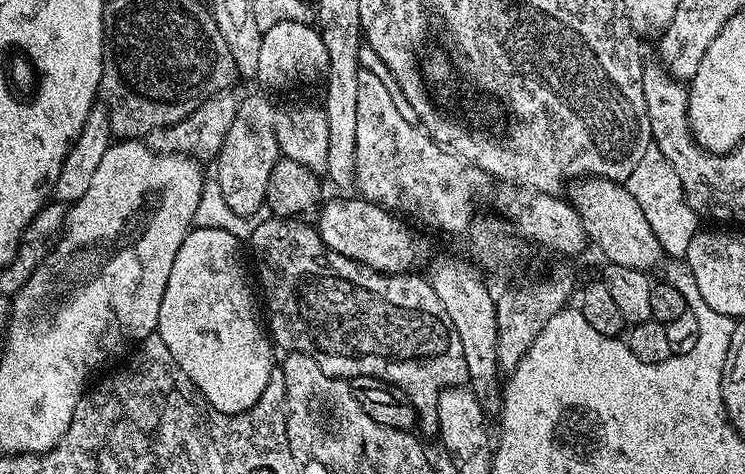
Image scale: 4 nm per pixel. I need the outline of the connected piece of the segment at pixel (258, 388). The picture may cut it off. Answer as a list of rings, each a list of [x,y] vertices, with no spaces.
[[[193,228],[182,242],[182,246],[178,246],[178,254],[174,257],[174,266],[170,266],[170,279],[166,282],[166,294],[162,294],[162,307],[158,309],[158,326],[156,327],[156,332],[162,338],[162,342],[166,342],[166,350],[170,350],[174,362],[178,362],[178,366],[182,366],[186,378],[190,378],[190,382],[194,382],[196,389],[208,399],[210,406],[214,406],[214,410],[226,414],[238,414],[250,410],[250,406],[254,406],[254,402],[258,402],[258,398],[262,398],[262,390],[266,390],[266,382],[270,382],[270,374],[274,367],[272,344],[268,341],[263,326],[260,325],[260,316],[256,313],[256,296],[252,293],[251,286],[248,285],[248,276],[244,273],[244,260],[240,257],[240,248],[242,248],[241,240],[226,230]]]

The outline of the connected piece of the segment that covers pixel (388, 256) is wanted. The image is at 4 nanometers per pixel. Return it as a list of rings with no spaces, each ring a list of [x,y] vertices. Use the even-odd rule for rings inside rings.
[[[363,198],[355,199],[332,200],[319,209],[320,217],[314,220],[314,227],[327,248],[373,268],[375,272],[412,274],[420,270],[424,263],[424,267],[429,263],[428,242],[424,237],[407,228],[384,205]]]

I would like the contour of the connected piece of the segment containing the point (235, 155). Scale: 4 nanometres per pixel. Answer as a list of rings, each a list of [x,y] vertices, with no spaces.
[[[248,96],[237,103],[234,122],[230,122],[230,130],[226,130],[220,155],[214,160],[214,179],[218,186],[222,186],[222,195],[234,214],[253,216],[259,208],[265,207],[266,182],[270,182],[270,170],[274,170],[282,158],[275,134],[277,113],[277,106],[264,96]]]

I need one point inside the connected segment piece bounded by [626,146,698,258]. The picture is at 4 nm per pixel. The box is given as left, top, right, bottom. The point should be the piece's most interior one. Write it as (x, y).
(655, 188)

